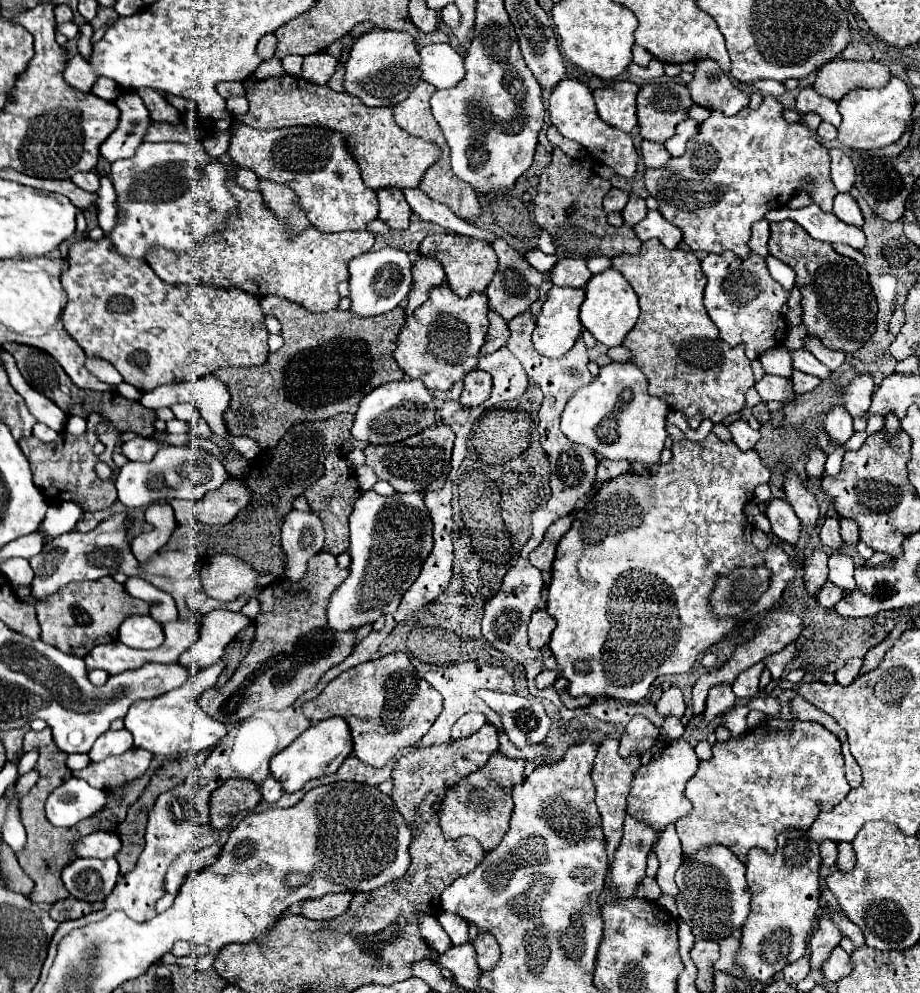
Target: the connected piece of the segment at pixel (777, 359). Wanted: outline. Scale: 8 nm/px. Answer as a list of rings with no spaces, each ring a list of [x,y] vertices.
[[[778,345],[778,349],[768,349],[758,359],[760,359],[766,373],[792,377],[792,359],[790,359],[790,353],[784,345]]]

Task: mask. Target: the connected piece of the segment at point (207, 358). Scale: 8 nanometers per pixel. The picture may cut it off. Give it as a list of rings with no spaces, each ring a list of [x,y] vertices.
[[[102,237],[100,241],[92,241],[92,239],[76,241],[70,247],[68,263],[70,263],[70,269],[62,273],[62,287],[68,293],[68,303],[62,313],[64,329],[72,335],[74,341],[78,341],[78,345],[82,345],[86,355],[98,355],[98,357],[108,359],[120,371],[124,381],[134,385],[140,391],[152,391],[154,387],[166,385],[166,383],[180,383],[180,381],[198,379],[208,373],[214,373],[220,367],[244,367],[246,369],[246,367],[262,365],[268,359],[268,329],[264,323],[264,313],[258,305],[258,297],[252,297],[252,293],[242,293],[242,289],[218,289],[218,287],[210,287],[210,285],[192,285],[192,287],[190,285],[168,285],[144,261],[118,255],[114,251],[112,243],[106,241],[106,237]]]

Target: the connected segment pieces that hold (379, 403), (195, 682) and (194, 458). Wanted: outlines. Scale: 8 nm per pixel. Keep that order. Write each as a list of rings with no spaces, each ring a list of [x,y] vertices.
[[[402,379],[398,383],[380,385],[362,399],[356,413],[356,421],[352,425],[352,437],[372,445],[398,443],[420,433],[420,429],[426,429],[436,423],[438,423],[438,409],[434,405],[432,393],[422,385],[422,381]]]
[[[220,659],[216,665],[196,671],[186,685],[174,691],[168,691],[166,695],[160,695],[148,701],[136,701],[128,709],[128,715],[124,717],[124,727],[134,735],[134,747],[146,749],[154,755],[168,757],[176,753],[198,753],[218,745],[222,737],[228,733],[226,725],[214,721],[208,713],[204,713],[198,707],[198,697],[200,693],[204,693],[216,683],[222,669],[224,669],[224,661]]]
[[[164,445],[152,461],[128,461],[124,467],[120,467],[114,485],[118,491],[118,501],[122,501],[126,507],[142,507],[154,501],[170,499],[200,501],[208,491],[218,489],[226,479],[228,473],[224,465],[212,453],[206,453],[204,449],[190,449],[186,445]]]

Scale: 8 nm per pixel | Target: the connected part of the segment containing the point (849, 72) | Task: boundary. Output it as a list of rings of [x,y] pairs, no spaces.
[[[834,59],[820,67],[814,91],[822,97],[840,101],[848,91],[858,87],[884,87],[890,79],[890,71],[880,61],[846,61]]]

